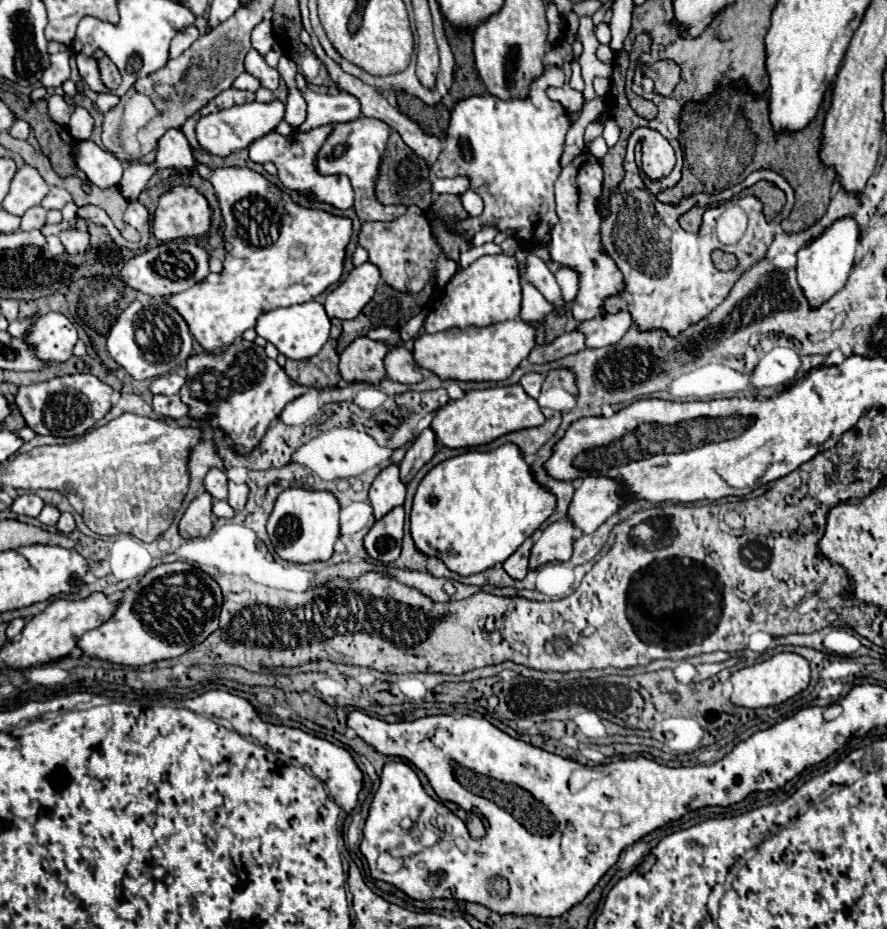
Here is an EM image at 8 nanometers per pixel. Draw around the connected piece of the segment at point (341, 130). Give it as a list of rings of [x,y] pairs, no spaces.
[[[358,118],[352,122],[336,124],[332,134],[326,138],[322,144],[318,158],[316,158],[316,168],[318,174],[328,176],[328,174],[346,174],[350,178],[350,184],[354,188],[354,208],[356,214],[362,222],[368,220],[380,220],[380,222],[392,222],[394,220],[394,206],[382,206],[374,198],[374,182],[380,166],[380,158],[384,154],[384,146],[388,142],[388,126],[384,122],[376,122],[376,118]]]

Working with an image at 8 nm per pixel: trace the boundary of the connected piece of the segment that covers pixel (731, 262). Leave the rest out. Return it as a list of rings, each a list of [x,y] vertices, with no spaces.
[[[714,250],[712,252],[712,262],[718,270],[734,270],[738,266],[738,260],[734,254],[726,254],[722,250]]]

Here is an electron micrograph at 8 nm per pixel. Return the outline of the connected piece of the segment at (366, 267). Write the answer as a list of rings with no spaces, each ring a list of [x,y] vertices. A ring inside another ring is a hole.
[[[370,262],[354,268],[350,276],[328,294],[324,308],[328,318],[352,320],[370,302],[380,282],[380,272]]]

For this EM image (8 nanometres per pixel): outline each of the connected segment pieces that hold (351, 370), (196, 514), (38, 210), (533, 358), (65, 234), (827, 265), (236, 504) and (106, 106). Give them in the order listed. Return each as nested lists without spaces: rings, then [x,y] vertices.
[[[368,336],[356,338],[340,354],[340,374],[346,382],[368,382],[380,384],[386,376],[384,356],[390,352],[390,346]]]
[[[208,492],[200,494],[196,500],[190,502],[186,508],[178,532],[182,538],[198,538],[208,536],[212,530],[212,496]]]
[[[34,206],[30,208],[24,216],[22,216],[22,226],[20,230],[36,230],[36,228],[42,228],[46,224],[46,210],[42,206]]]
[[[568,332],[568,334],[562,334],[558,336],[554,342],[550,344],[544,344],[542,348],[534,348],[530,354],[528,354],[528,360],[532,364],[546,364],[546,362],[554,362],[554,360],[560,360],[568,354],[574,354],[574,352],[580,352],[584,350],[584,334],[580,332]]]
[[[78,228],[62,230],[58,236],[60,236],[60,240],[62,240],[68,254],[78,254],[80,250],[86,250],[90,246],[90,234],[82,232]]]
[[[854,218],[836,220],[818,240],[798,252],[798,286],[802,288],[810,308],[820,308],[826,300],[830,300],[836,292],[840,292],[848,280],[848,274],[854,266],[854,252],[858,246],[858,224]]]
[[[230,482],[230,484],[228,484],[228,490],[230,490],[230,494],[228,494],[228,504],[230,504],[236,512],[244,510],[246,500],[248,500],[248,486],[246,486],[246,484],[234,484],[234,482]]]
[[[98,94],[96,106],[98,106],[98,110],[104,114],[104,112],[108,112],[110,108],[114,108],[118,102],[120,102],[120,98],[114,96],[114,94]]]

